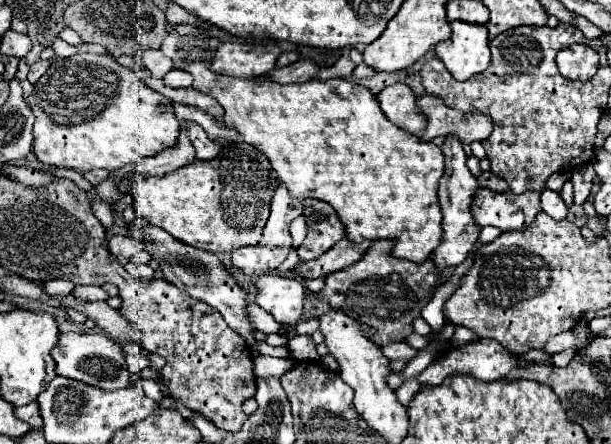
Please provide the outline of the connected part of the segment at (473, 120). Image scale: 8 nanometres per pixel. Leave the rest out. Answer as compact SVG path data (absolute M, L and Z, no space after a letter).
M423 95L417 105L423 109L423 113L429 117L427 129L423 133L423 141L431 141L433 137L445 137L449 133L455 133L461 143L469 145L473 141L483 141L493 131L493 119L487 117L487 113L461 113L453 107L449 107L441 97L437 95Z

